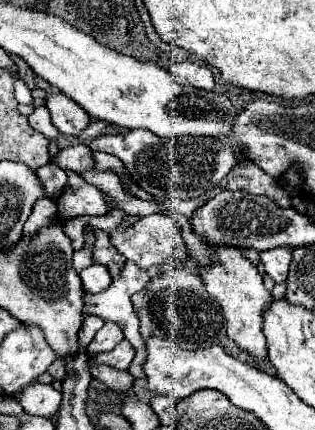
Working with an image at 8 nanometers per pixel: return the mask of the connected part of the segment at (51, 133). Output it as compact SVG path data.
M44 106L34 108L34 112L28 116L28 124L30 124L34 130L38 130L40 134L44 134L44 136L48 138L48 142L50 142L50 156L54 156L54 154L58 152L56 138L60 136L60 132L58 132L58 128L52 124L50 112L48 112Z

